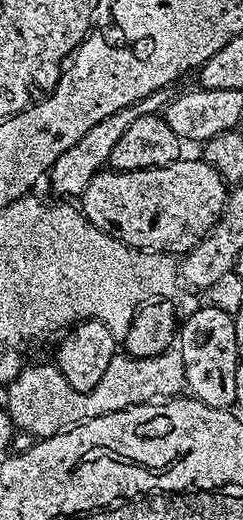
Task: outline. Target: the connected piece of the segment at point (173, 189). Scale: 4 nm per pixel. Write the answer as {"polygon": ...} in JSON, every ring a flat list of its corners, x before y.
{"polygon":[[204,160,185,161,149,170,102,169,80,195,79,209,88,222,123,244,184,256,207,237,227,207,227,183,221,173]]}

